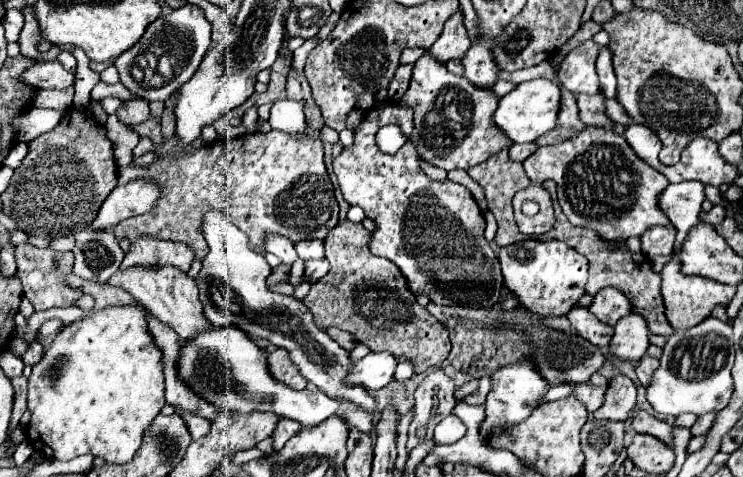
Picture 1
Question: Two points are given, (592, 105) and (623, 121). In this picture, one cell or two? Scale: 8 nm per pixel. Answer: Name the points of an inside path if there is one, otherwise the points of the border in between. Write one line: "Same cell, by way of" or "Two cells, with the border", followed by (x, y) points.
Two cells, with the border (604, 97), (604, 113), (605, 116), (607, 116), (607, 118), (611, 120), (611, 122), (614, 122), (614, 129)

